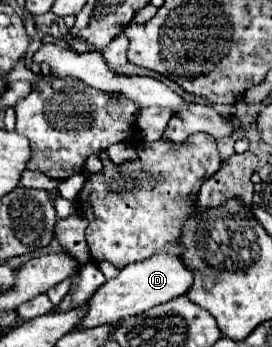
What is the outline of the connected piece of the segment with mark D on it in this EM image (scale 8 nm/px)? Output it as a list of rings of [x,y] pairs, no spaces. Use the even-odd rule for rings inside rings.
[[[154,254],[148,260],[128,264],[120,270],[120,278],[106,280],[100,290],[94,292],[94,296],[86,302],[86,316],[80,320],[76,330],[88,330],[102,324],[116,324],[122,318],[142,314],[144,310],[168,302],[176,296],[186,294],[186,290],[192,284],[192,272],[180,262],[180,256],[170,254]]]

